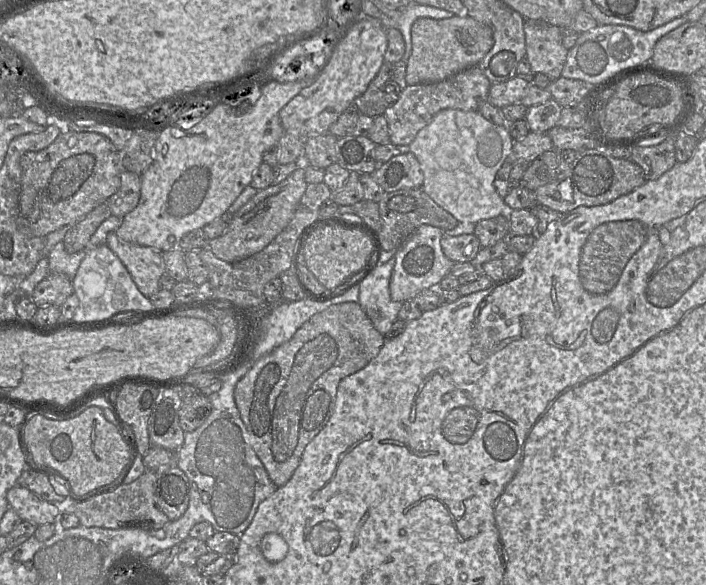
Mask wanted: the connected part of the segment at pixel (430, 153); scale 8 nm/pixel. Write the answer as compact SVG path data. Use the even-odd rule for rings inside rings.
M447 108L439 111L409 144L424 175L422 189L459 222L474 223L507 214L494 180L511 154L514 139L505 126L498 126L478 111Z

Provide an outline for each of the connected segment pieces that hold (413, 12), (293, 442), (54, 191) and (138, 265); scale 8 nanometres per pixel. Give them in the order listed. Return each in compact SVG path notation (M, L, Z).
M410 1L410 4L402 11L401 17L398 21L398 30L401 32L405 43L405 52L401 60L408 62L411 55L411 27L416 19L446 19L451 18L452 16L454 16L454 14L449 11Z
M358 302L331 305L313 315L286 343L259 359L237 383L234 399L249 433L250 445L277 486L285 485L298 467L305 447L322 430L335 406L339 382L364 368L385 342Z
M69 131L45 149L27 151L20 158L22 169L21 192L19 197L20 215L18 229L26 236L46 237L48 234L66 226L74 225L93 209L107 201L121 185L121 173L125 171L121 153L104 135L96 132Z
M115 232L107 235L106 245L123 262L145 297L150 298L160 290L160 278L165 273L162 253L151 247L121 240Z

